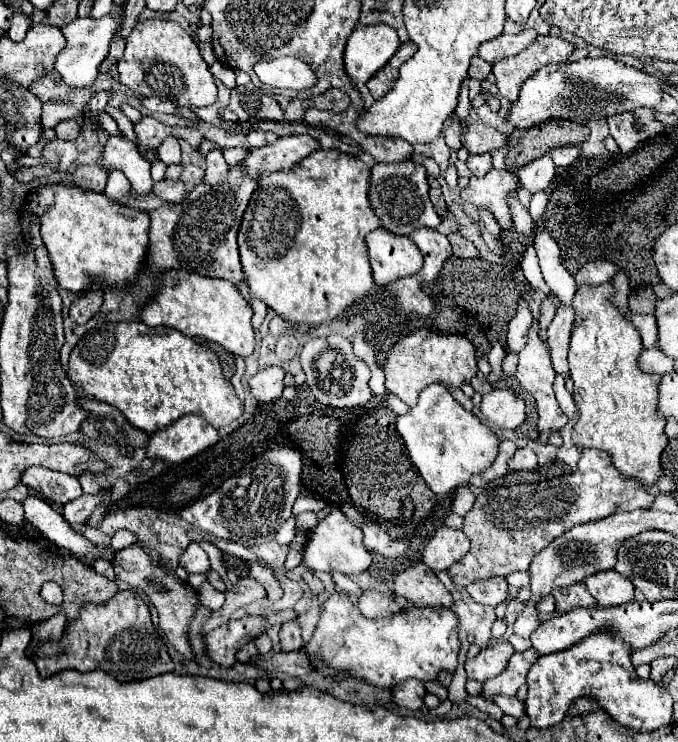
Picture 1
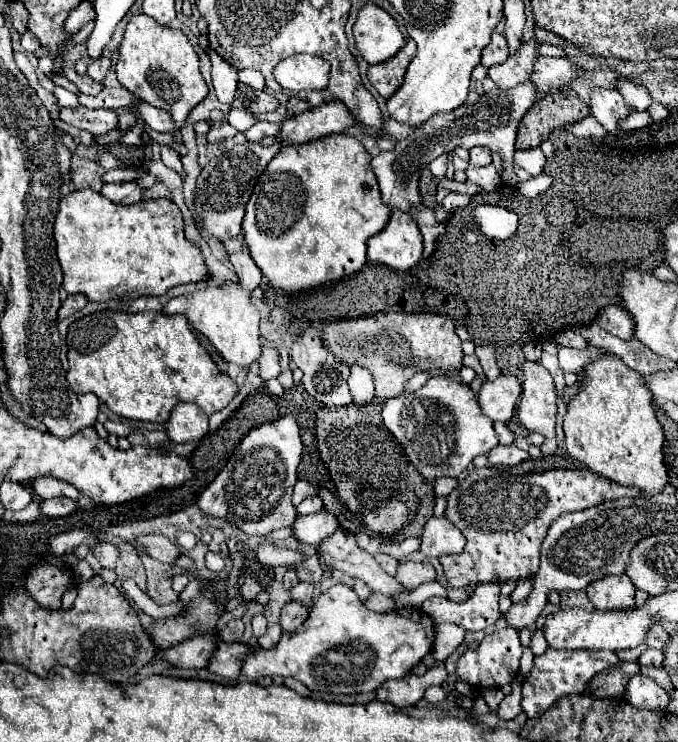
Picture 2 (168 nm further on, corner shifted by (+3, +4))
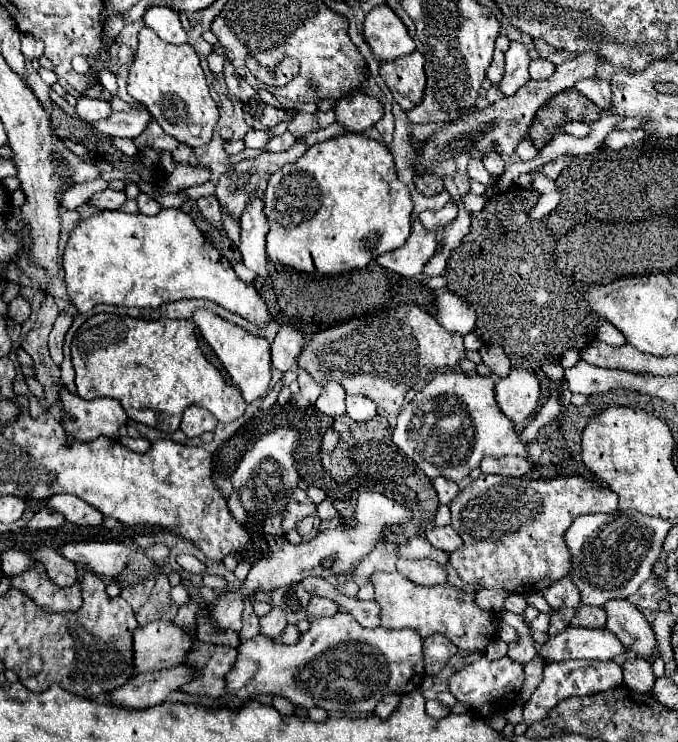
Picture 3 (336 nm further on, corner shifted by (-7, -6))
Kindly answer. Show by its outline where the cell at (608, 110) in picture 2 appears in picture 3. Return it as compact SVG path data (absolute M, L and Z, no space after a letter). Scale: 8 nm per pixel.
M597 76L579 80L575 84L575 90L579 90L581 94L585 94L589 100L593 100L601 110L607 110L611 106L611 88L609 82Z

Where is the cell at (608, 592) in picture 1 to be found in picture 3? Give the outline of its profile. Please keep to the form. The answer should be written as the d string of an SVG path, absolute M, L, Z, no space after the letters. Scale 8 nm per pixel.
M611 600L605 604L607 612L607 630L617 634L623 646L631 652L637 652L643 658L653 656L655 652L655 634L647 618L633 606L629 600Z

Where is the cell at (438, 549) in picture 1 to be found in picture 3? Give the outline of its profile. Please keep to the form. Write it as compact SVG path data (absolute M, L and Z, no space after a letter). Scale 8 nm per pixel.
M433 526L433 528L429 528L429 530L425 532L425 536L427 536L427 540L429 540L435 548L441 548L441 550L447 550L447 552L453 552L453 550L457 550L457 548L463 546L461 536L459 536L451 526L443 526L443 528Z

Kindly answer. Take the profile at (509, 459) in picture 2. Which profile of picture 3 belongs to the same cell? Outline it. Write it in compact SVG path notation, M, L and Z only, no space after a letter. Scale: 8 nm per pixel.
M503 456L503 458L483 458L481 472L501 474L501 476L525 476L531 470L531 464L521 456Z

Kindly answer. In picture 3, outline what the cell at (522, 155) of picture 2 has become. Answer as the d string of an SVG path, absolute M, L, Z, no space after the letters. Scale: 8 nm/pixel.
M523 138L523 142L519 142L519 146L515 148L515 152L519 154L521 160L533 160L539 150L535 148L535 144L529 138Z

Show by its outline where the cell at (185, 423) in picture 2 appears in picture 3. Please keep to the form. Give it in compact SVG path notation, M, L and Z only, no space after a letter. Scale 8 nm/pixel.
M189 406L189 408L183 412L181 430L183 430L185 436L189 436L189 438L195 438L195 436L201 436L203 432L215 430L215 426L217 426L217 420L215 420L213 414L207 412L205 408Z

